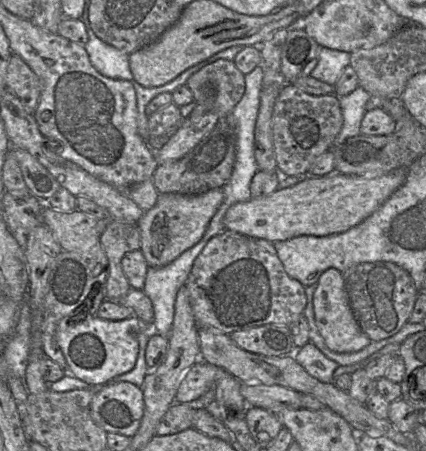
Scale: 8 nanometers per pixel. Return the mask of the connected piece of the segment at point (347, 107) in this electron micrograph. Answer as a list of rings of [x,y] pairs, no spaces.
[[[358,86],[348,95],[338,97],[343,116],[343,126],[333,142],[333,146],[339,146],[348,138],[361,134],[360,127],[365,115],[366,105],[373,97],[361,86]]]

